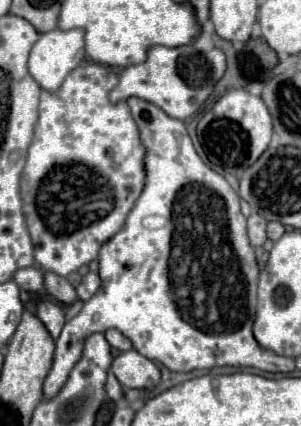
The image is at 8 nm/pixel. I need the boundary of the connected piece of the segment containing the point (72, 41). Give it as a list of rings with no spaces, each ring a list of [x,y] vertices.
[[[53,29],[39,37],[29,55],[29,73],[45,91],[57,91],[63,79],[85,59],[85,31]]]

